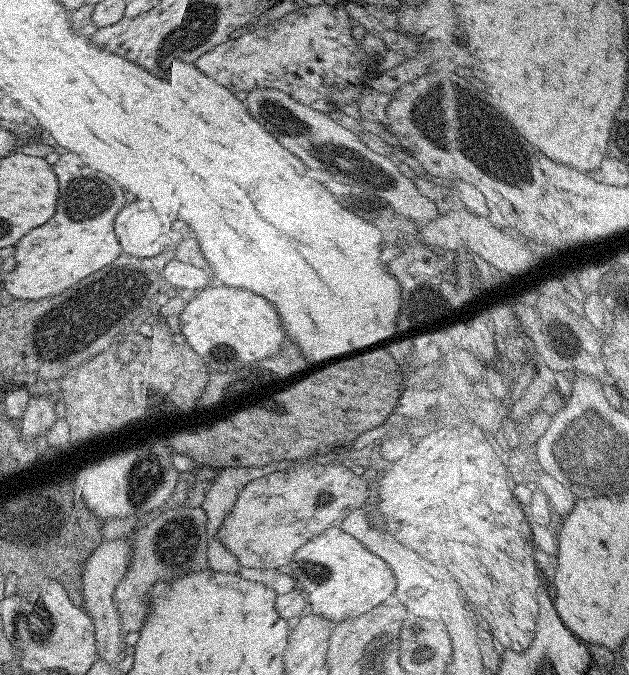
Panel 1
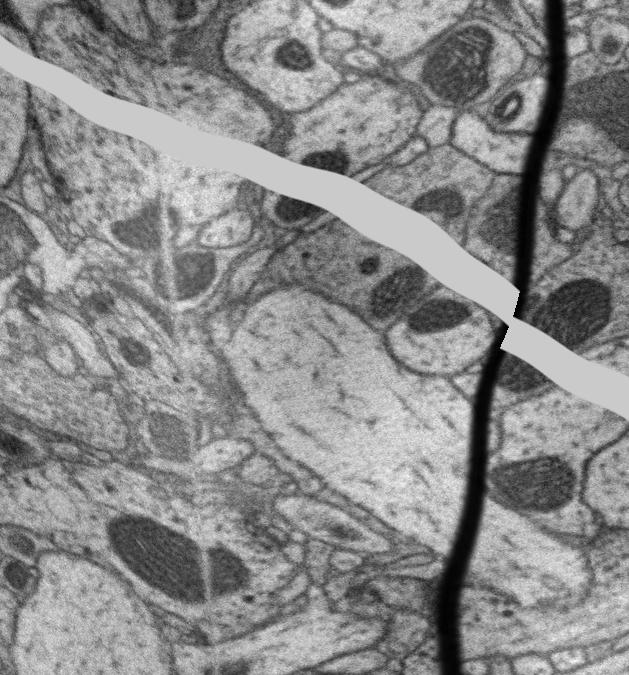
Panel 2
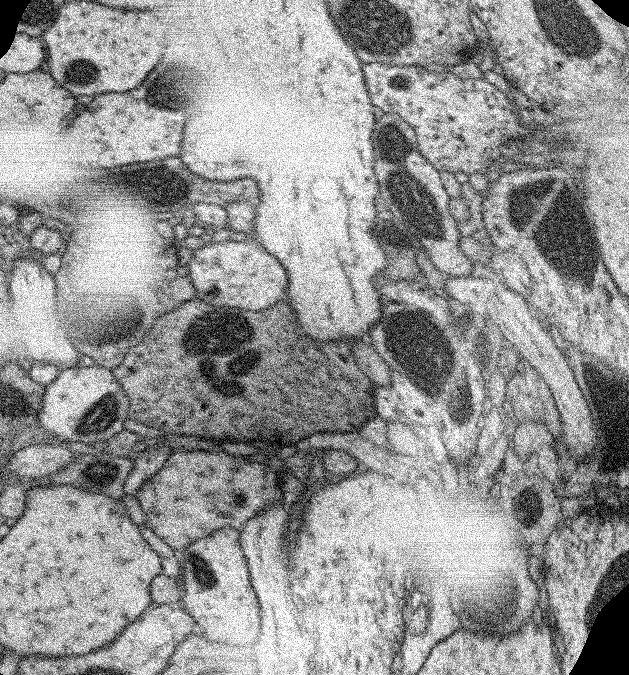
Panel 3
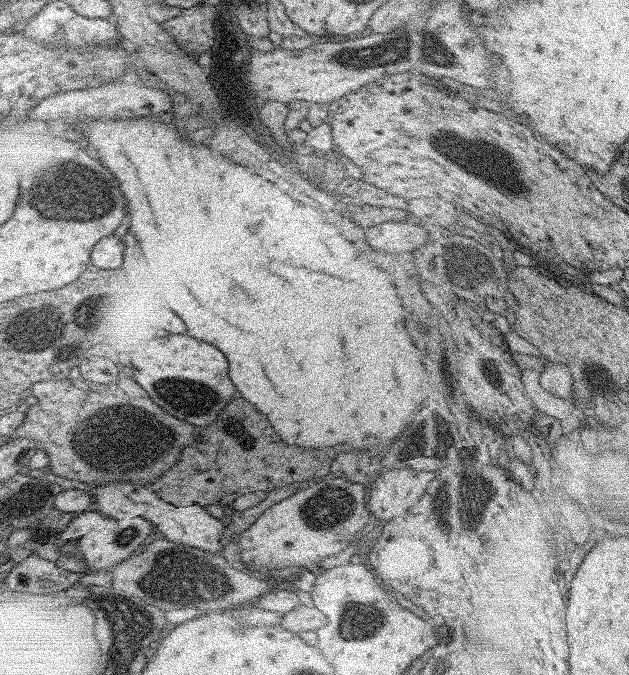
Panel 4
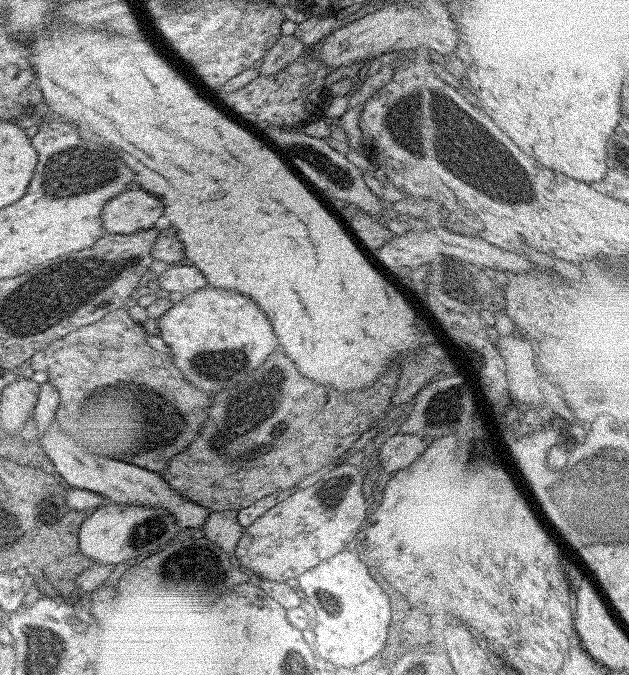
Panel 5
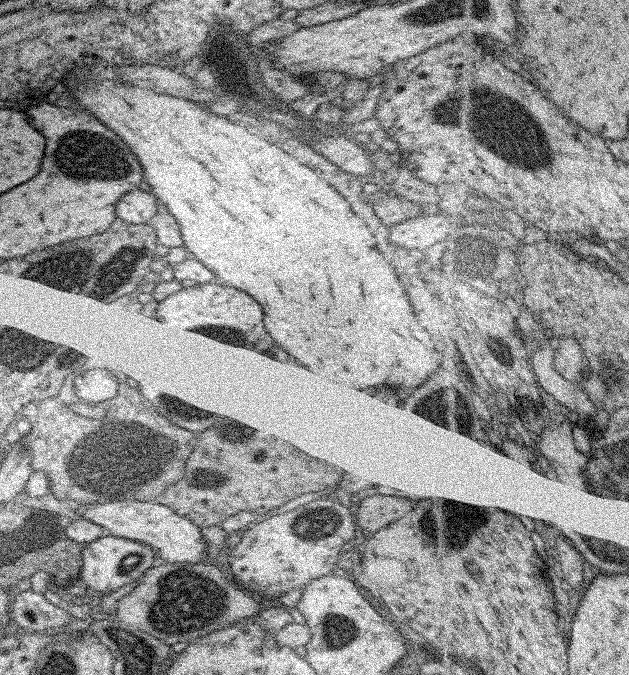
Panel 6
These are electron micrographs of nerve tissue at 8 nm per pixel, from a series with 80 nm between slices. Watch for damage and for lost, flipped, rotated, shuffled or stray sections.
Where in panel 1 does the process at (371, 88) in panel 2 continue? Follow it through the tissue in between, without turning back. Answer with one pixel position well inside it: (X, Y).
(274, 519)

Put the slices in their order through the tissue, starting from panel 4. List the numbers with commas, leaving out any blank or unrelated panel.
4, 6, 2, 5, 1, 3

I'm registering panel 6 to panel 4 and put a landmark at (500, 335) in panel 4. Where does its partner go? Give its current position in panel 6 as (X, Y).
(514, 321)

